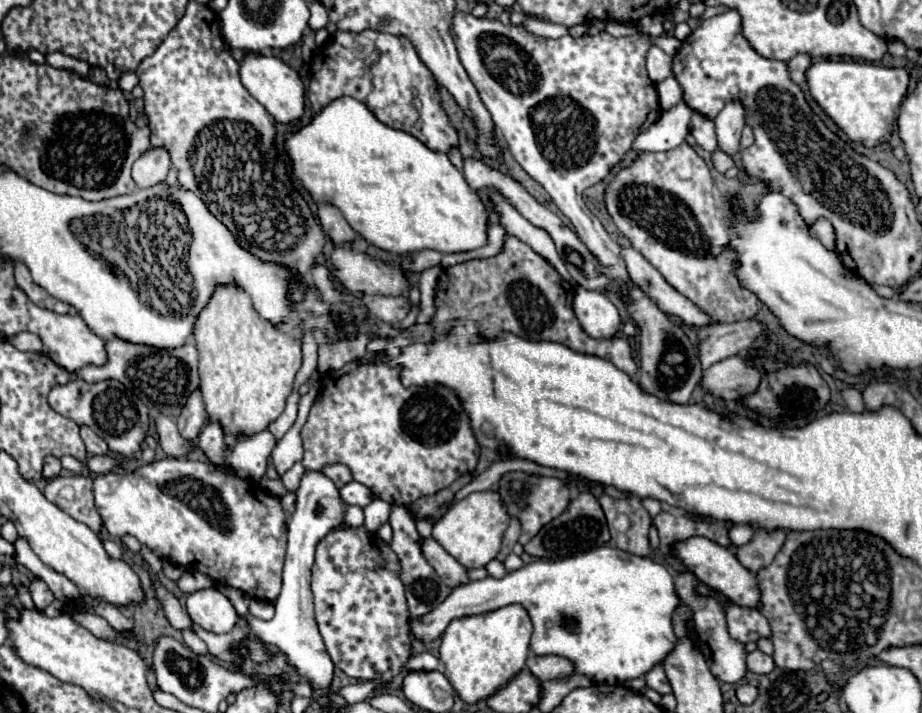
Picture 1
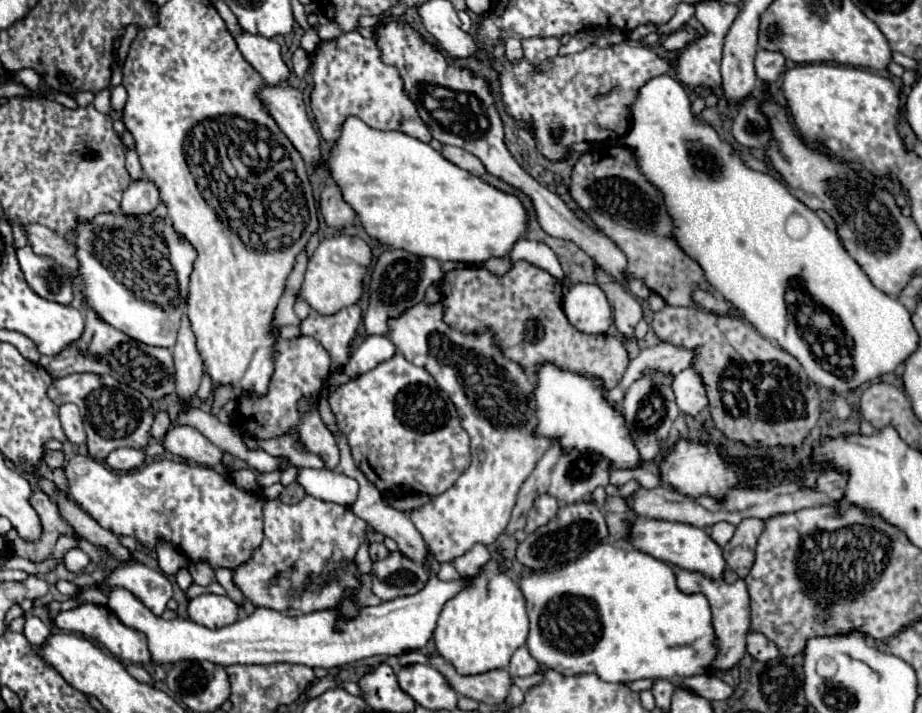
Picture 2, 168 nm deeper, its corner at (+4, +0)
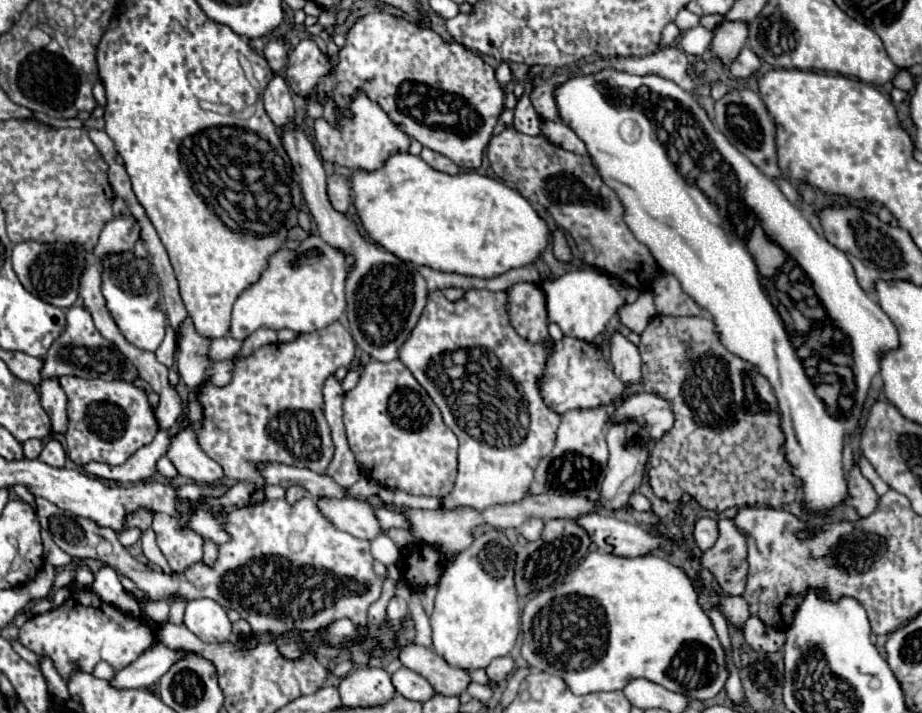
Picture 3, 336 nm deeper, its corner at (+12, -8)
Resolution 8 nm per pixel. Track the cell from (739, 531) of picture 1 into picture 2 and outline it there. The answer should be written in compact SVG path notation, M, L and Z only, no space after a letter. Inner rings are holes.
M718 522L718 524L714 524L710 528L710 538L722 548L724 544L728 544L728 540L732 538L734 530L736 530L734 524L730 524L730 522Z

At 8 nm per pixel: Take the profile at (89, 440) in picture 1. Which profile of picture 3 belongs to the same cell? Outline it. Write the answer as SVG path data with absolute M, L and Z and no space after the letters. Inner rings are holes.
M42 380L44 384L44 410L50 416L52 430L64 434L68 430L68 414L66 414L66 394L60 388L58 380Z

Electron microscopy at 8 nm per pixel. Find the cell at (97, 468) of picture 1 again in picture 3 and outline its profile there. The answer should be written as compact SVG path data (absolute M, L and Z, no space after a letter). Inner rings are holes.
M158 430L154 442L148 446L140 448L134 452L124 464L112 466L104 462L88 462L84 470L96 478L106 478L106 480L116 480L120 484L130 484L130 482L140 482L148 480L154 476L156 460L166 454L166 448L170 444L170 434L166 430Z

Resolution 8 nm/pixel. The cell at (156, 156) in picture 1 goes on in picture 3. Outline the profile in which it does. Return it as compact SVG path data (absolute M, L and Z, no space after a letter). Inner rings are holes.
M128 212L112 218L108 224L104 224L100 232L100 242L94 248L98 260L108 252L126 252L132 250L136 240L140 238L140 228L136 228L136 220L128 216Z

